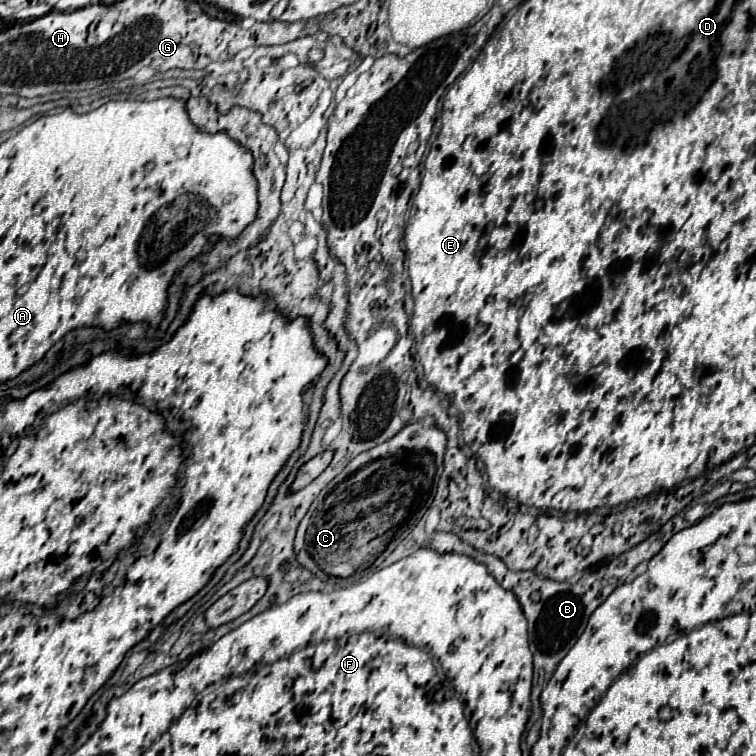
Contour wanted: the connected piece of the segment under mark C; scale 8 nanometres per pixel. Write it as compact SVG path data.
M420 422L408 424L398 432L392 440L374 446L368 452L358 454L312 502L308 514L298 526L294 552L306 570L316 574L320 580L328 582L330 578L350 578L364 570L368 570L374 560L394 542L402 532L408 530L410 524L420 518L434 494L438 480L442 476L442 460L444 460L444 448L446 448L446 434L442 430L424 428Z

